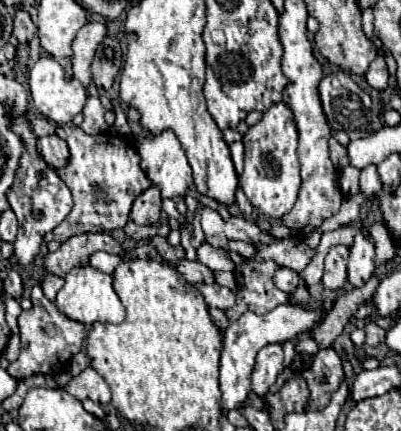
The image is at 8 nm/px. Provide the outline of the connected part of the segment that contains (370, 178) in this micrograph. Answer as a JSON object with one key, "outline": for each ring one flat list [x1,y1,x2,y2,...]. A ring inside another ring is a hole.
{"outline":[[366,166,360,176,360,192,366,194,368,200,372,200,380,188,382,188,382,182,378,178,376,166]]}

